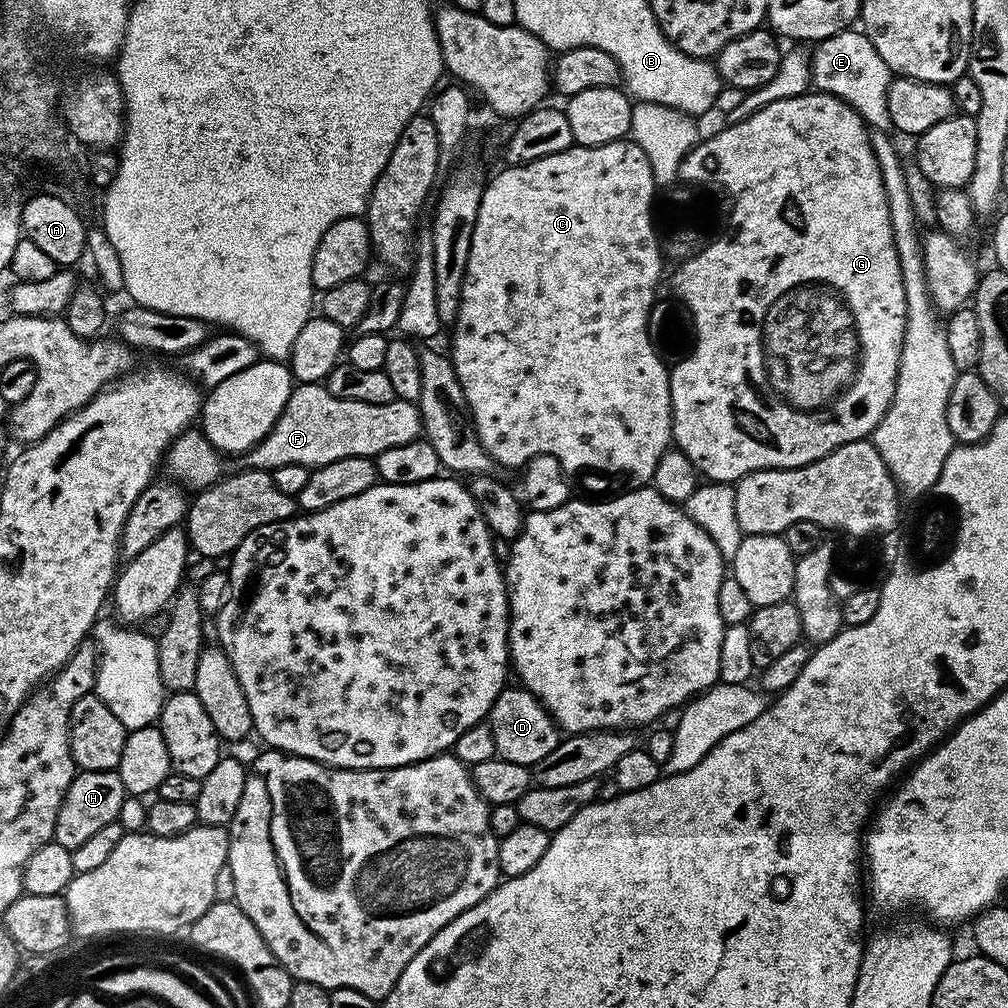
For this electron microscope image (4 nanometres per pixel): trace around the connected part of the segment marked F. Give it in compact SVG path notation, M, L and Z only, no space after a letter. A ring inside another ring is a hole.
M323 383L300 384L293 387L290 398L284 407L284 413L274 422L270 431L246 453L246 464L249 468L271 470L278 466L301 464L309 470L320 468L330 462L338 462L351 456L379 456L382 450L390 446L402 446L421 435L420 410L415 403L394 399L388 404L371 404L370 402L350 402L334 398Z

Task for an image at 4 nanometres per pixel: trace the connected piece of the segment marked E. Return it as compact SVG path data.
M860 30L839 32L819 41L815 45L816 53L811 53L812 82L821 92L837 96L854 109L869 129L888 132L892 128L892 119L888 109L888 87L894 79L893 72L882 60L870 38Z

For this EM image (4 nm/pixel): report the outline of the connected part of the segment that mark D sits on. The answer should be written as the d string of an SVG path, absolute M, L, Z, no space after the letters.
M506 686L498 694L494 706L488 711L486 723L492 732L496 756L506 762L534 766L550 754L560 744L561 729L556 727L551 716L540 705L536 696L530 694L522 686Z

